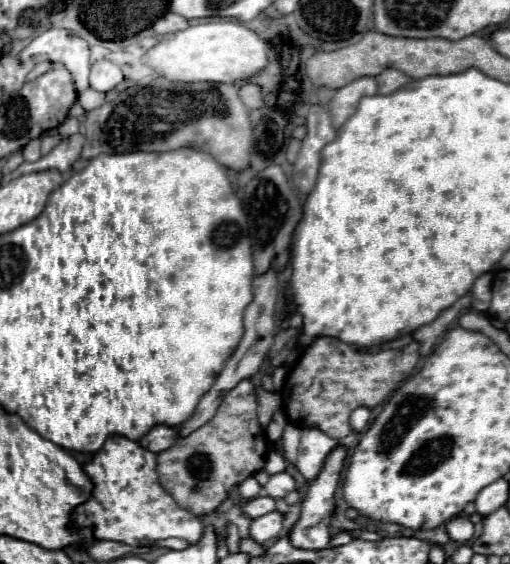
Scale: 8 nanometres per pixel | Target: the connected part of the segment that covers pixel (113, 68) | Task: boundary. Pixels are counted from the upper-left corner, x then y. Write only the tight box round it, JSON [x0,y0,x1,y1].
[89,60,123,92]

